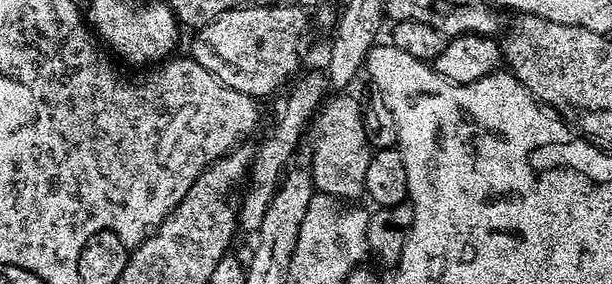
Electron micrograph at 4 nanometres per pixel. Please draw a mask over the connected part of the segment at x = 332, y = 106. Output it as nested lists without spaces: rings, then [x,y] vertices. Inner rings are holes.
[[[349,95],[333,96],[321,105],[311,121],[313,188],[316,192],[326,193],[338,199],[353,199],[349,197],[357,196],[360,198],[365,192],[365,176],[371,156],[367,135],[363,131],[361,105],[345,97]]]

